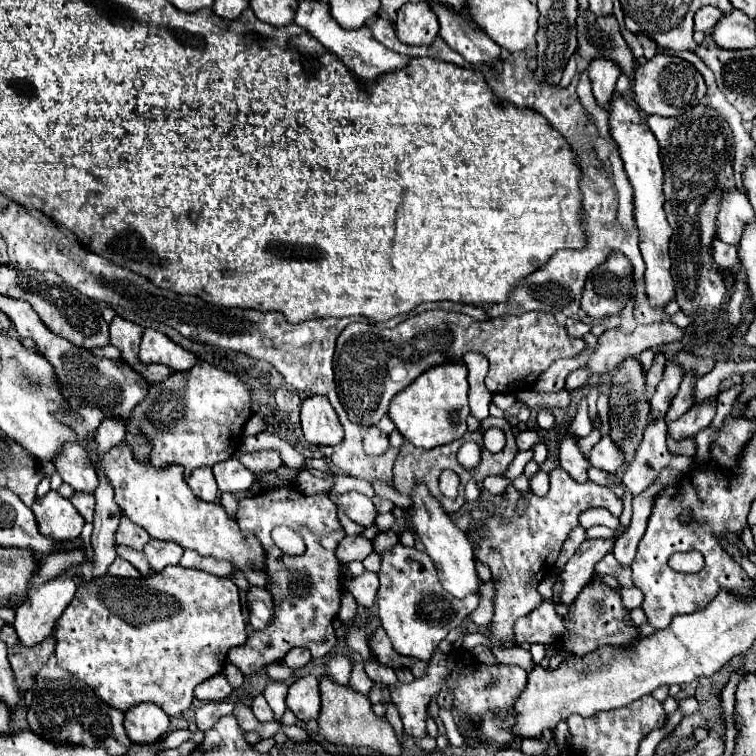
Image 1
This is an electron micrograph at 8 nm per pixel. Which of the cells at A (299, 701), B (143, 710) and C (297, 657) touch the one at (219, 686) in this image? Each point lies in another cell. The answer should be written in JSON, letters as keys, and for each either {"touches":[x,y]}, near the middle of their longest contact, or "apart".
{"A":"apart","B":"apart","C":"apart"}

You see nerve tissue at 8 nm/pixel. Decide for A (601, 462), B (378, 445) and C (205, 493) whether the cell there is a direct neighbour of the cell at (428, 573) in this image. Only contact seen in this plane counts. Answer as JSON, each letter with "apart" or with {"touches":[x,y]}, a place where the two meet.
{"A":"apart","B":"apart","C":"apart"}

